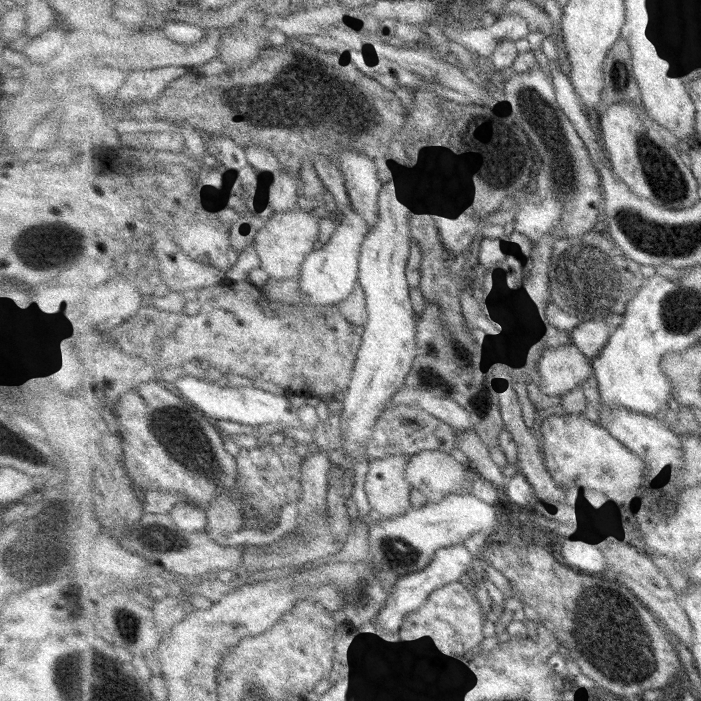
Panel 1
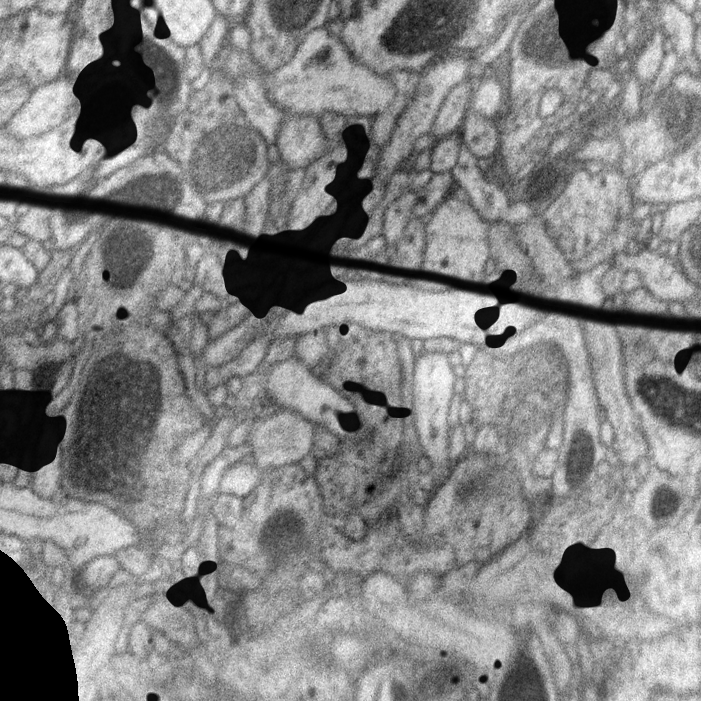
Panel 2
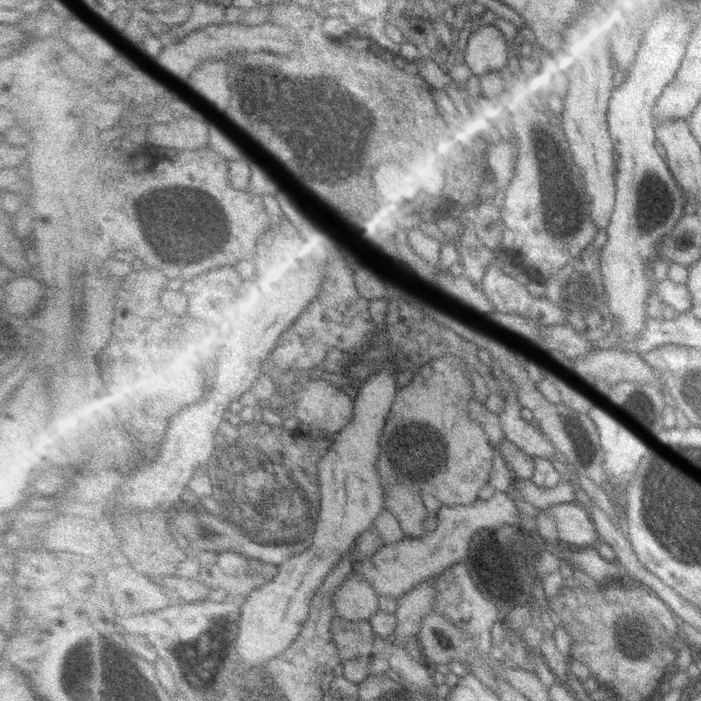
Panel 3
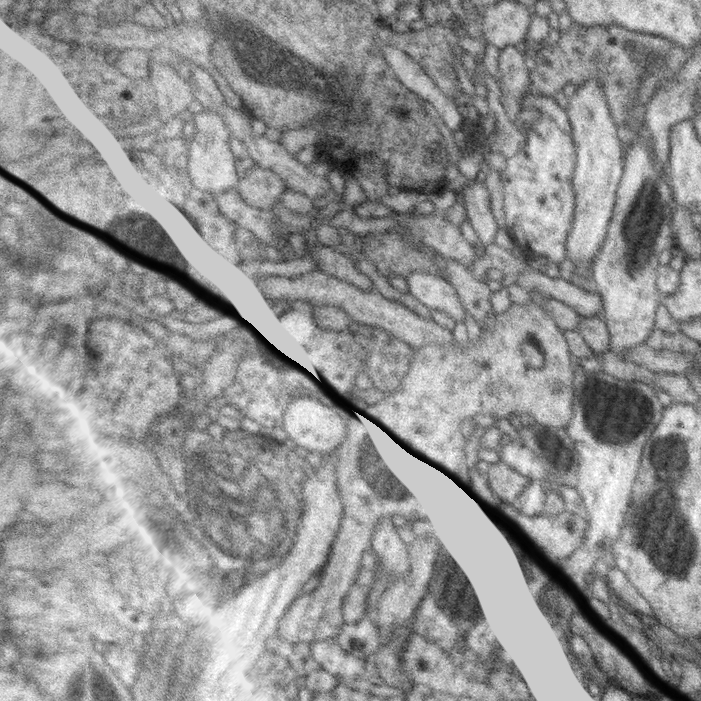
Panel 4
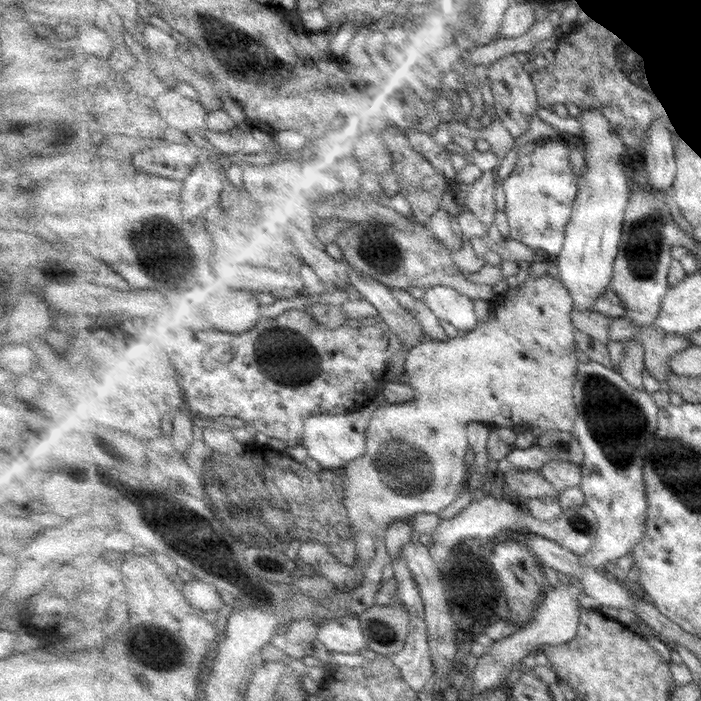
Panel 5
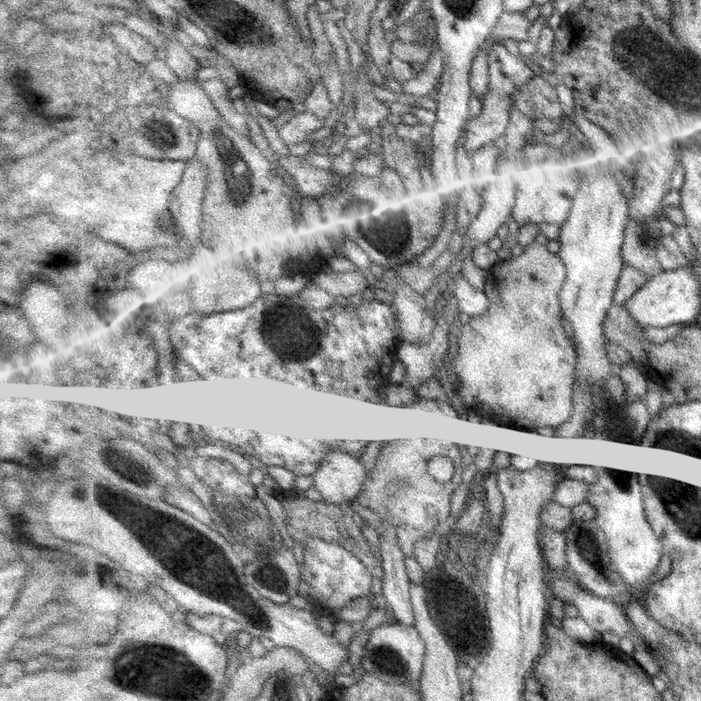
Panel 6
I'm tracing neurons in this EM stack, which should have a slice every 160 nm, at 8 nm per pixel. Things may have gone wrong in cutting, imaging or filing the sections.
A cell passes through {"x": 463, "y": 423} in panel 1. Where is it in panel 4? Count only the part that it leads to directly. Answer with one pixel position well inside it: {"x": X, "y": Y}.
{"x": 520, "y": 457}

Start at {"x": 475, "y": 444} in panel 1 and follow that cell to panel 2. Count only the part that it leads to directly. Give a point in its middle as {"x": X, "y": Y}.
{"x": 439, "y": 186}

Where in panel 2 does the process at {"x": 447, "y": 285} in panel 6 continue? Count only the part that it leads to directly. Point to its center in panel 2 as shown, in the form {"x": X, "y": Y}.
{"x": 217, "y": 351}

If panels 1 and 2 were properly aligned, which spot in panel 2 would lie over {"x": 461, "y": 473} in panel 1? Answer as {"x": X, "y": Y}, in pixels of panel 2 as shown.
{"x": 441, "y": 225}

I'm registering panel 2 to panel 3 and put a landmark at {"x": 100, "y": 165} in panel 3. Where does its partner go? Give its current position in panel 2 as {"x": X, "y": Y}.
{"x": 244, "y": 638}

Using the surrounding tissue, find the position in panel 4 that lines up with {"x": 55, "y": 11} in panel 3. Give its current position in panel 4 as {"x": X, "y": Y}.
{"x": 46, "y": 18}

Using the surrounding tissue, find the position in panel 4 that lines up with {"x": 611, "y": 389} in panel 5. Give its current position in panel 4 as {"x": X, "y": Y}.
{"x": 604, "y": 390}

